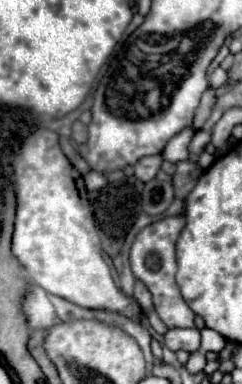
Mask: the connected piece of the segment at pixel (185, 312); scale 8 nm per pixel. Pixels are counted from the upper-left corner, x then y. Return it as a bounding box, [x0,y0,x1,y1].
[130,217,194,329]

